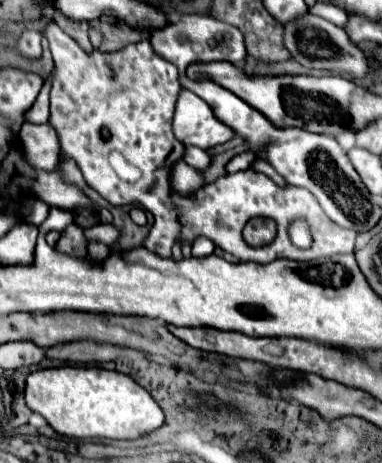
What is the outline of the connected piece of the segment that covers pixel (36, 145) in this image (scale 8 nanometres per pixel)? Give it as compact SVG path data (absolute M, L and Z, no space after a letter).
M24 123L18 133L18 139L34 167L40 169L44 167L46 171L54 169L54 163L58 161L58 137L48 123L44 125Z

